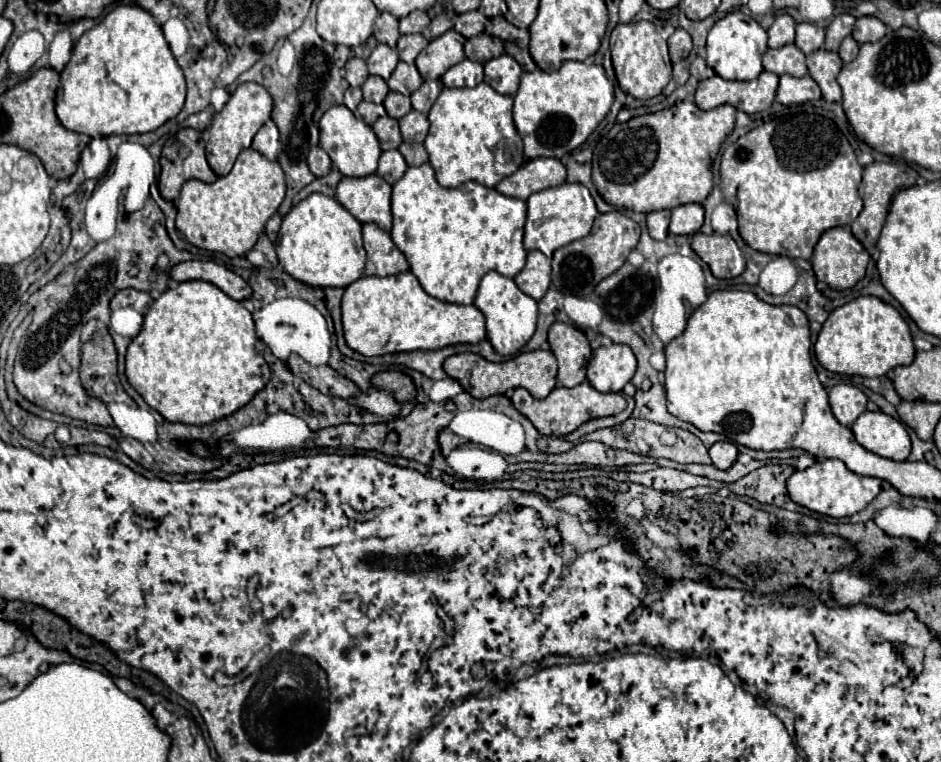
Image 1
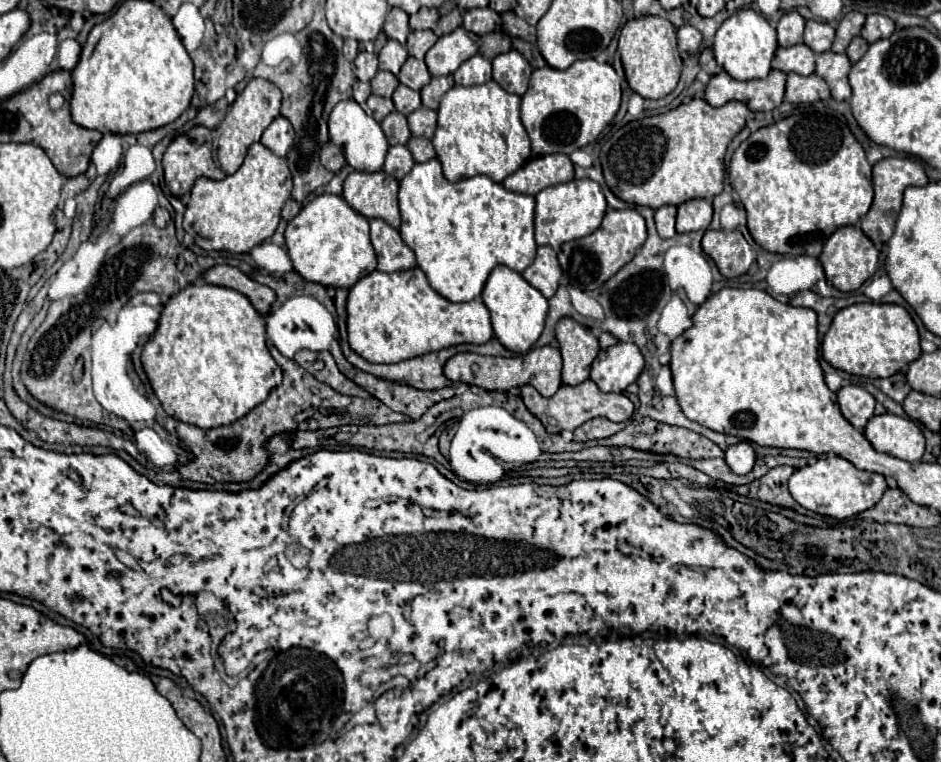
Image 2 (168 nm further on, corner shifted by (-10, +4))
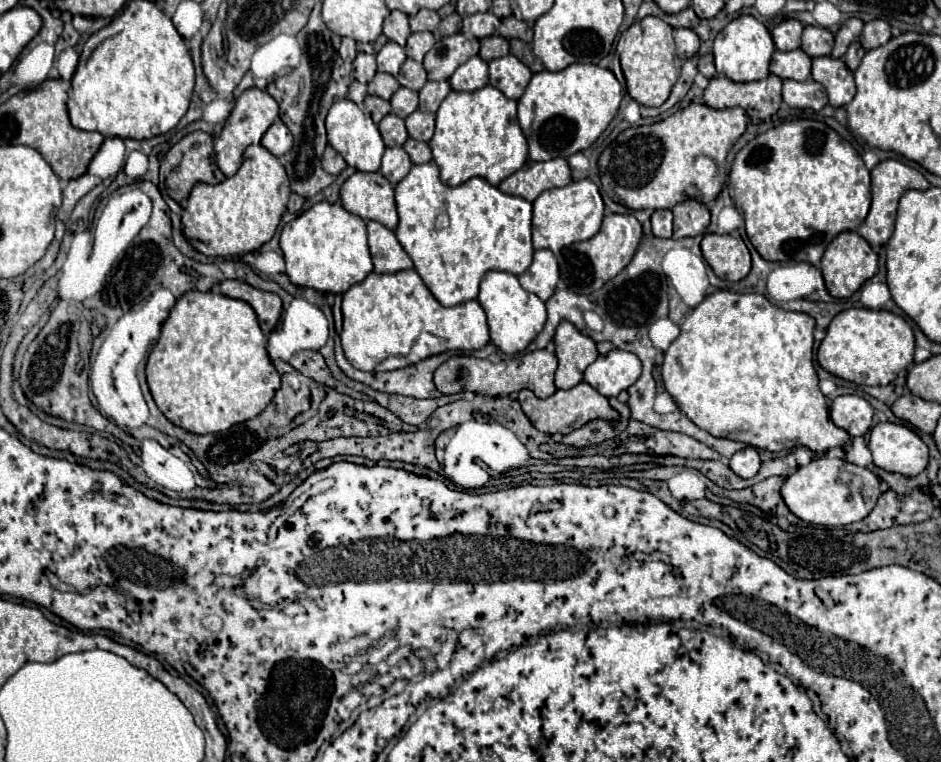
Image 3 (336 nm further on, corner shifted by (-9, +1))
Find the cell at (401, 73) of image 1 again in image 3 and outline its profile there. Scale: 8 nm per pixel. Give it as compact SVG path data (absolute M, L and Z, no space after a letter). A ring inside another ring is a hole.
M407 58L405 64L401 66L399 74L397 74L397 80L399 80L401 86L417 92L417 90L421 90L421 88L425 86L425 82L427 82L427 72L425 72L423 64Z

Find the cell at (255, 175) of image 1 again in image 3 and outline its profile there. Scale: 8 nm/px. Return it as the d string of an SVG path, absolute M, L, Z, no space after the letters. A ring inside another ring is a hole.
M251 144L243 154L243 164L239 172L221 184L195 184L189 194L187 206L183 210L183 232L193 248L205 256L241 256L259 250L269 242L279 226L279 220L287 208L291 188L283 164L261 144Z

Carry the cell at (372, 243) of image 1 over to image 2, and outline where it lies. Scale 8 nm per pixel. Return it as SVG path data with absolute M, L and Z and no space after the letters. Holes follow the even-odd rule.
M370 219L370 241L378 257L378 271L394 273L416 267L412 249L402 241L400 233L382 219Z

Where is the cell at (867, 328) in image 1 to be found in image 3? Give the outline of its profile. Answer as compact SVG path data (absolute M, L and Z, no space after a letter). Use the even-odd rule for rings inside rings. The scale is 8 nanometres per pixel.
M851 308L839 312L817 350L817 362L833 376L855 384L885 386L897 378L901 370L913 364L915 336L911 326L889 310Z

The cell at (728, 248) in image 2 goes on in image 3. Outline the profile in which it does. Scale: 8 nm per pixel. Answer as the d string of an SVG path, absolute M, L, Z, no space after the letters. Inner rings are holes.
M705 234L701 240L703 258L723 280L743 280L751 270L751 256L741 236Z

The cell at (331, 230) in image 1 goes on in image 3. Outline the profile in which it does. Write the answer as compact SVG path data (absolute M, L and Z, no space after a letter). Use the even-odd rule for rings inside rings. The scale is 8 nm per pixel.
M323 200L299 214L293 222L283 226L279 244L287 264L287 276L295 286L343 294L373 272L365 222L347 212L339 202L331 204Z

